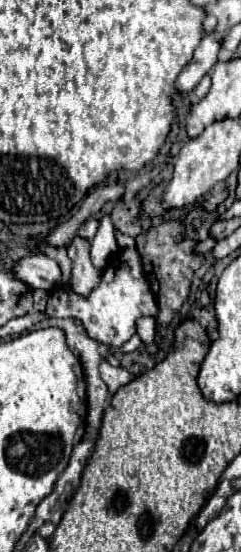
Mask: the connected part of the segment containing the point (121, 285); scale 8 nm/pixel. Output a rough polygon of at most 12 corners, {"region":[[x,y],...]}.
{"region":[[137,250],[105,266],[93,294],[67,286],[47,316],[79,320],[89,338],[119,348],[139,316],[157,316]]}

